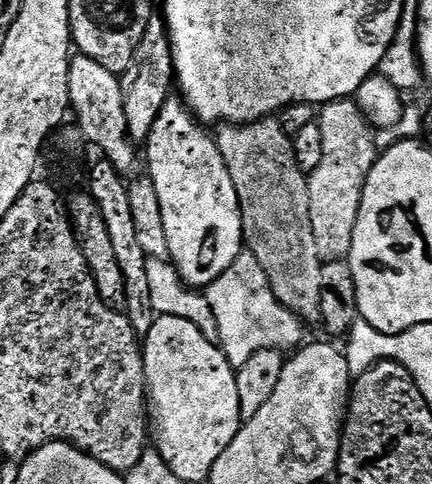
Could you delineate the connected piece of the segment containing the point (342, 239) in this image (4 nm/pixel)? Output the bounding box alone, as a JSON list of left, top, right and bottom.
[307,115,378,261]

